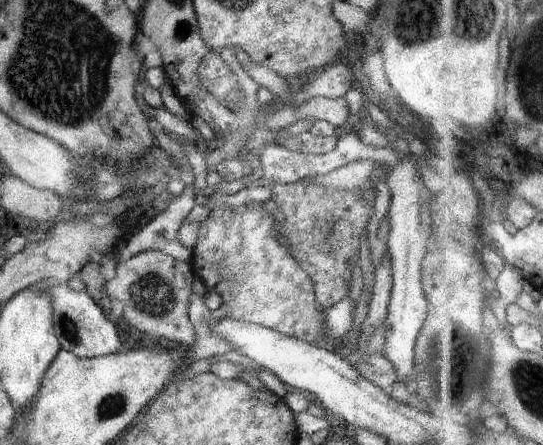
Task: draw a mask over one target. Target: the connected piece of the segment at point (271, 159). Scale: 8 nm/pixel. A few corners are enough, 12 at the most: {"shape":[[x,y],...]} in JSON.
{"shape":[[265,145],[257,162],[272,189],[339,169],[339,145],[319,155]]}

